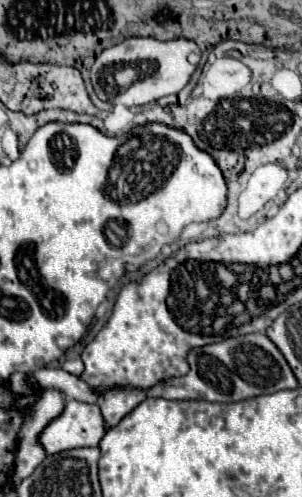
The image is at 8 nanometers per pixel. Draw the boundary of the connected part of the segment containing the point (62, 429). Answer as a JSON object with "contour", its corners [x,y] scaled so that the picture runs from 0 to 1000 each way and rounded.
{"contour":[[[225,805],[205,837],[152,857],[132,885],[152,913],[185,913],[272,897],[325,897],[351,865],[358,853],[344,849],[325,813]]]}

